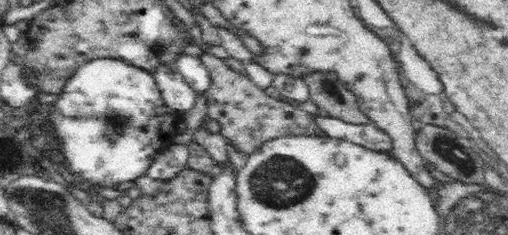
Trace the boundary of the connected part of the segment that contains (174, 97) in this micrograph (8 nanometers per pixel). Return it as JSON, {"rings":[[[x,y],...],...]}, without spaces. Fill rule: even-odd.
{"rings":[[[161,66],[153,76],[155,76],[157,84],[159,84],[159,90],[161,90],[163,98],[165,98],[167,108],[187,112],[187,110],[191,110],[195,106],[195,100],[197,100],[199,94],[183,78],[183,74],[177,74],[175,70]]]}

